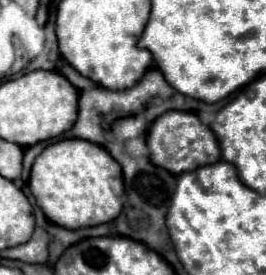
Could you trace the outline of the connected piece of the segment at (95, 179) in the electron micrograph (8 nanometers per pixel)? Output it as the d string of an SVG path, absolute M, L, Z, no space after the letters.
M62 140L50 144L32 164L30 192L46 218L62 228L80 230L114 220L122 210L122 170L106 148L88 140Z

